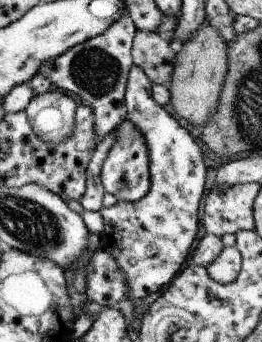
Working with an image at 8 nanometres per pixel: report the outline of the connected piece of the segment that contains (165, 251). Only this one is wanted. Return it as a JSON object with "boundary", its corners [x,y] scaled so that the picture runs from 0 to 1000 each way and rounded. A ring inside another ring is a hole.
{"boundary":[[[511,187],[492,205],[477,298],[489,310],[489,351],[523,368],[531,392],[569,421],[569,497],[580,509],[580,550],[534,588],[454,594],[431,608],[389,608],[397,670],[382,696],[385,734],[412,737],[439,754],[477,825],[492,836],[492,865],[538,871],[569,854],[599,854],[622,842],[698,778],[729,737],[729,713],[760,673],[760,596],[782,561],[790,526],[786,488],[775,477],[767,436],[695,360],[679,357],[630,316],[607,307],[576,278],[580,240],[561,228],[550,205]]]}

